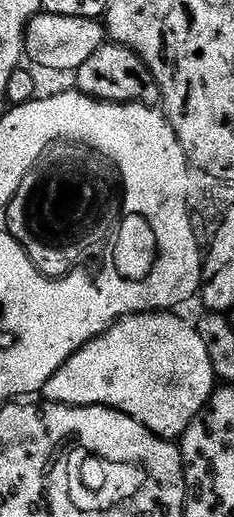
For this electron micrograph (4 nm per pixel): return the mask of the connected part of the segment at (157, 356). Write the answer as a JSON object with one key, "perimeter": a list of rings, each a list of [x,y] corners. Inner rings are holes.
{"perimeter":[[[167,311],[162,312],[141,312],[139,316],[126,316],[123,319],[116,321],[112,327],[106,329],[98,337],[78,349],[70,359],[67,360],[61,368],[53,374],[52,377],[46,382],[44,388],[48,396],[56,396],[56,400],[77,400],[79,404],[83,400],[100,400],[103,404],[118,406],[130,418],[134,418],[139,422],[143,428],[153,432],[154,435],[165,439],[172,436],[172,432],[180,432],[180,428],[184,428],[184,424],[188,424],[188,420],[192,417],[192,412],[196,412],[196,408],[200,408],[200,404],[204,402],[204,396],[208,396],[208,388],[212,387],[212,383],[216,381],[214,366],[211,365],[210,355],[207,354],[206,343],[203,342],[199,336],[197,329],[187,324],[184,320],[179,320],[178,317],[172,316],[176,314],[169,314]]]}

